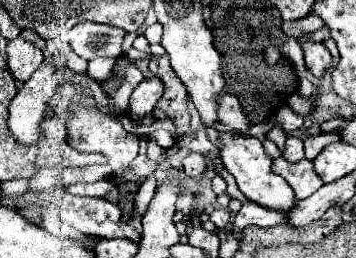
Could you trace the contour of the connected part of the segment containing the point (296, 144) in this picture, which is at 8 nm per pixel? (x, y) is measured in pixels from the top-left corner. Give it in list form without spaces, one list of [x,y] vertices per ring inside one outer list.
[[[290,136],[290,138],[286,140],[286,146],[284,146],[282,156],[284,156],[288,162],[300,162],[300,160],[304,158],[302,138],[294,138],[294,136]]]

